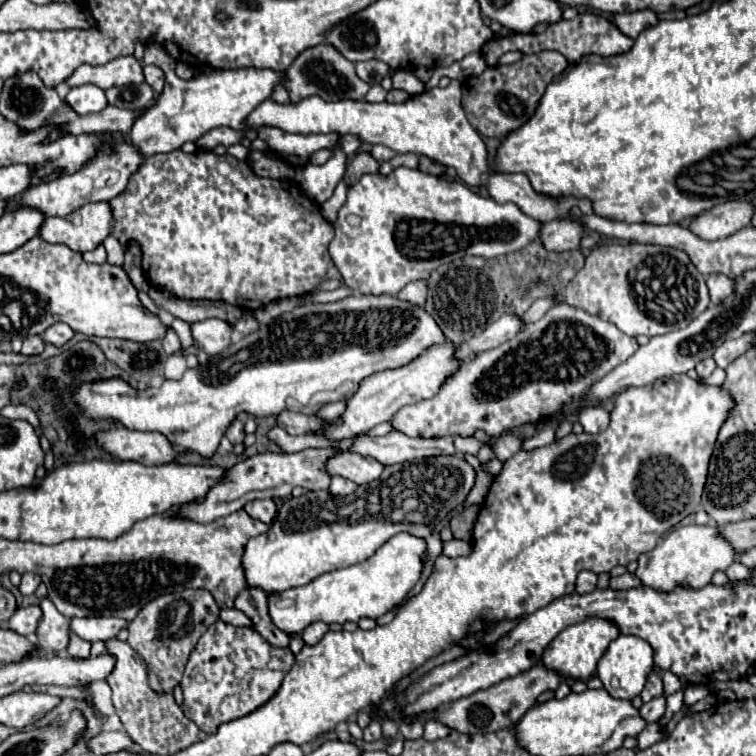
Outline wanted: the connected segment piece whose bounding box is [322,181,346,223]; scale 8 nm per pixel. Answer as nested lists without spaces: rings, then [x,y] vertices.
[[[340,181],[338,187],[336,187],[336,191],[334,191],[334,195],[322,205],[322,215],[324,215],[330,223],[334,223],[334,221],[336,221],[336,213],[338,213],[338,209],[344,205],[344,201],[346,201],[346,185]]]

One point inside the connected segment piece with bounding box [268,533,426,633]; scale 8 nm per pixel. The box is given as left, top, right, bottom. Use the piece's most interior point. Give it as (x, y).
(368, 589)

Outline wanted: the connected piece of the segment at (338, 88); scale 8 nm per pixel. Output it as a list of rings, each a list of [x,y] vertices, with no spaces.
[[[320,43],[316,47],[302,51],[284,73],[288,73],[288,81],[284,81],[284,89],[288,91],[290,101],[302,101],[304,97],[312,97],[312,95],[324,97],[324,101],[340,101],[344,97],[352,101],[362,101],[370,91],[370,85],[356,75],[354,63],[348,61],[342,53],[336,53],[336,49],[332,49],[332,45],[328,43]]]

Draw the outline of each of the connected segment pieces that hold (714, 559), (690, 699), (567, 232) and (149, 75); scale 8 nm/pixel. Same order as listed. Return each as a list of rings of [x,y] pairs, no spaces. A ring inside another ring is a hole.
[[[714,523],[676,527],[652,551],[638,557],[636,575],[642,579],[644,585],[660,591],[670,591],[678,585],[698,589],[712,581],[714,571],[724,571],[728,565],[732,565],[734,555],[736,553],[732,553],[732,545],[728,545],[728,541],[720,537],[720,527]]]
[[[688,685],[688,687],[684,689],[684,703],[686,703],[686,705],[692,705],[692,703],[708,697],[708,693],[710,693],[710,691],[708,691],[706,685]]]
[[[558,219],[558,221],[542,223],[540,241],[542,241],[544,249],[554,251],[554,253],[562,253],[562,251],[578,249],[582,233],[584,233],[584,227],[580,223]]]
[[[144,65],[144,79],[146,79],[146,83],[156,93],[162,91],[162,87],[164,87],[164,73],[162,73],[160,67],[156,67],[156,65]]]

